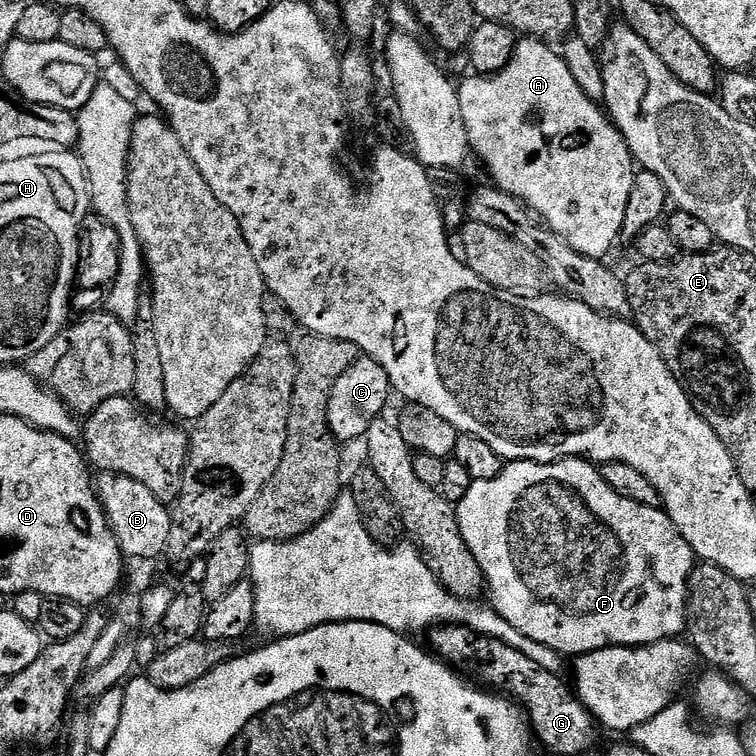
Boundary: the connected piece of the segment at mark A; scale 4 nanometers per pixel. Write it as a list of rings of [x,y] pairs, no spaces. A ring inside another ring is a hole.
[[[521,39],[515,50],[512,51],[507,66],[501,72],[494,76],[473,75],[472,80],[464,80],[458,84],[456,98],[460,103],[460,121],[464,124],[464,134],[468,137],[469,149],[474,153],[474,156],[476,152],[477,158],[481,161],[476,160],[482,165],[483,171],[488,171],[492,175],[490,180],[495,187],[520,200],[529,212],[543,221],[549,232],[554,232],[557,236],[562,237],[570,247],[578,250],[578,254],[604,258],[607,257],[608,252],[608,244],[604,240],[618,240],[621,237],[620,223],[626,212],[626,198],[630,183],[628,143],[624,141],[624,135],[620,133],[620,129],[616,127],[615,123],[602,110],[600,113],[599,108],[592,105],[591,100],[583,94],[584,90],[580,82],[572,76],[565,57],[560,52],[559,54],[551,52],[548,48],[551,47],[543,40]]]

